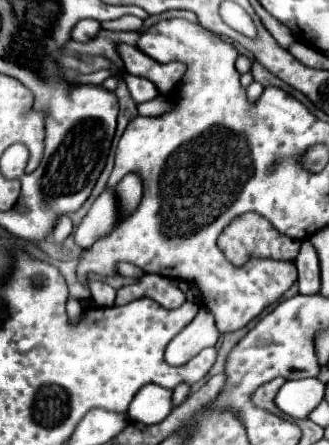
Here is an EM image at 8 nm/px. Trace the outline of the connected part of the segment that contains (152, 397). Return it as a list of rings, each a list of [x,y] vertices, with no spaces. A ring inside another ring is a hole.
[[[149,383],[137,391],[127,409],[127,415],[131,421],[155,425],[163,421],[171,413],[171,409],[173,409],[173,389]]]

